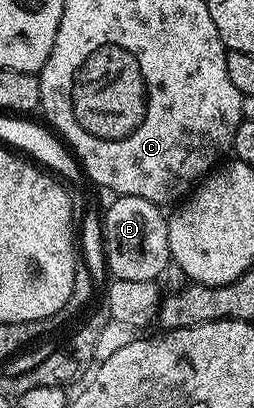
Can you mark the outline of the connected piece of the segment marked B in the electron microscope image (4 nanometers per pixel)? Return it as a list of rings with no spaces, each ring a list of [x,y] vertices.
[[[119,196],[113,206],[102,213],[103,252],[107,256],[107,271],[116,280],[129,282],[158,281],[159,275],[172,263],[167,233],[168,217],[160,205],[145,198]]]

